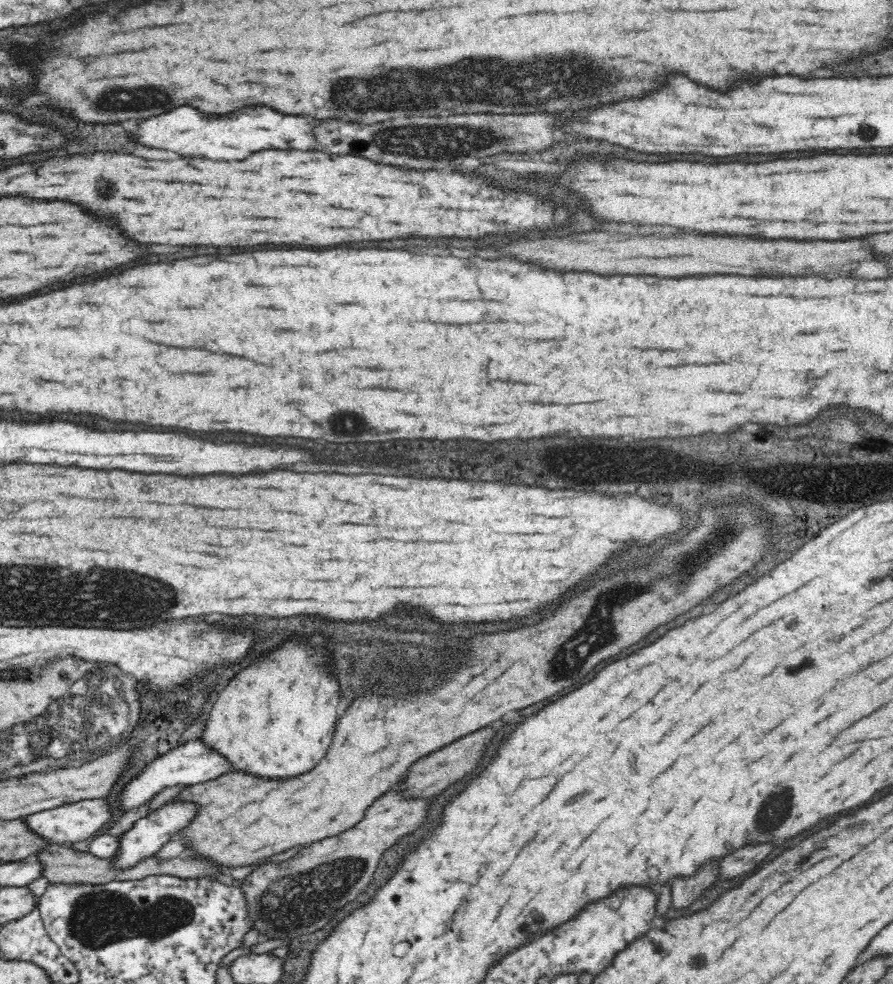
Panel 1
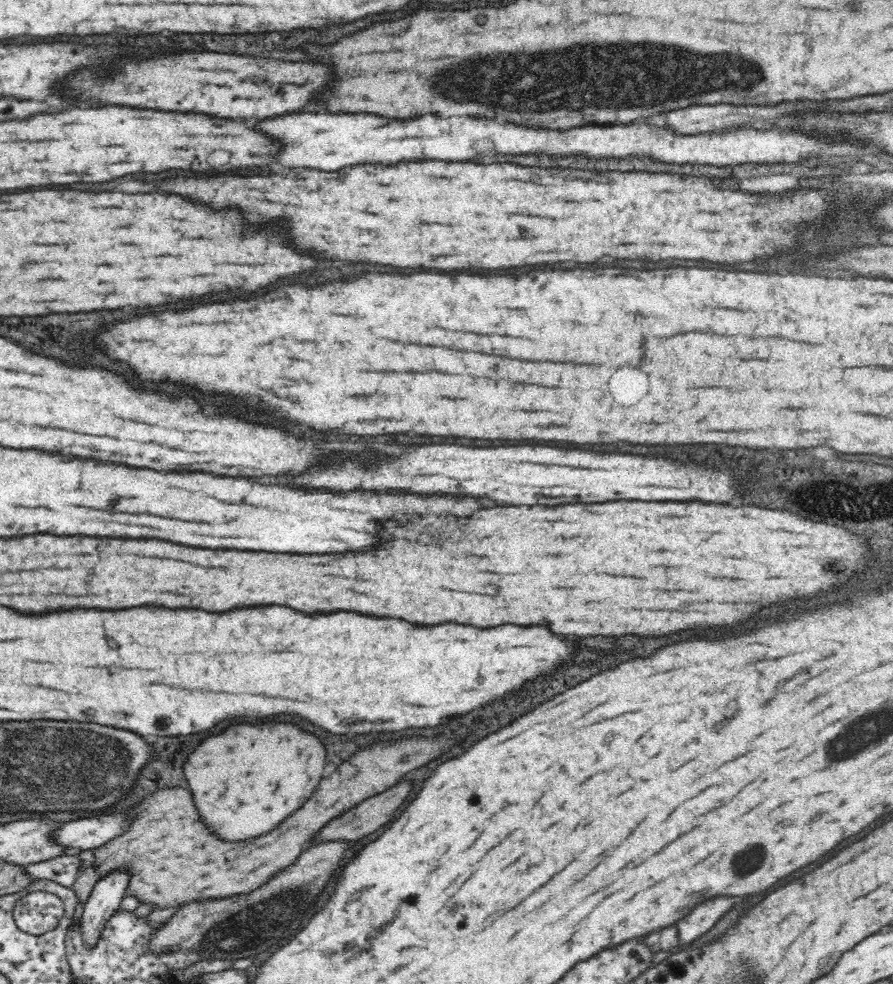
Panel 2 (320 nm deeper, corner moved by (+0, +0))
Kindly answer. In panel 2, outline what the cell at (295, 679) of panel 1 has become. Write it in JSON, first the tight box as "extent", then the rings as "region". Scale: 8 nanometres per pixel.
{"extent":[184,724,326,842],"region":[[[236,724],[218,736],[206,738],[186,760],[184,778],[198,814],[210,834],[224,842],[244,842],[272,832],[282,820],[296,812],[314,794],[326,766],[326,750],[320,740],[306,734],[296,724]]]}

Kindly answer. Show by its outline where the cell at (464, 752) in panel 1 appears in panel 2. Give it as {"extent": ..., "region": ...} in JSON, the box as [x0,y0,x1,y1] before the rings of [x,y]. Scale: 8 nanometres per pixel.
{"extent":[310,782,412,846],"region":[[[402,782],[398,786],[388,788],[386,792],[378,794],[378,796],[372,796],[372,798],[360,802],[360,806],[356,806],[356,808],[344,812],[342,816],[333,818],[330,822],[327,822],[315,834],[315,838],[310,842],[310,846],[328,844],[330,842],[351,843],[368,836],[368,834],[372,834],[374,830],[378,830],[380,826],[384,826],[386,822],[392,820],[390,816],[394,816],[394,812],[404,804],[404,800],[410,794],[410,790],[412,790],[412,786],[408,782]]]}

